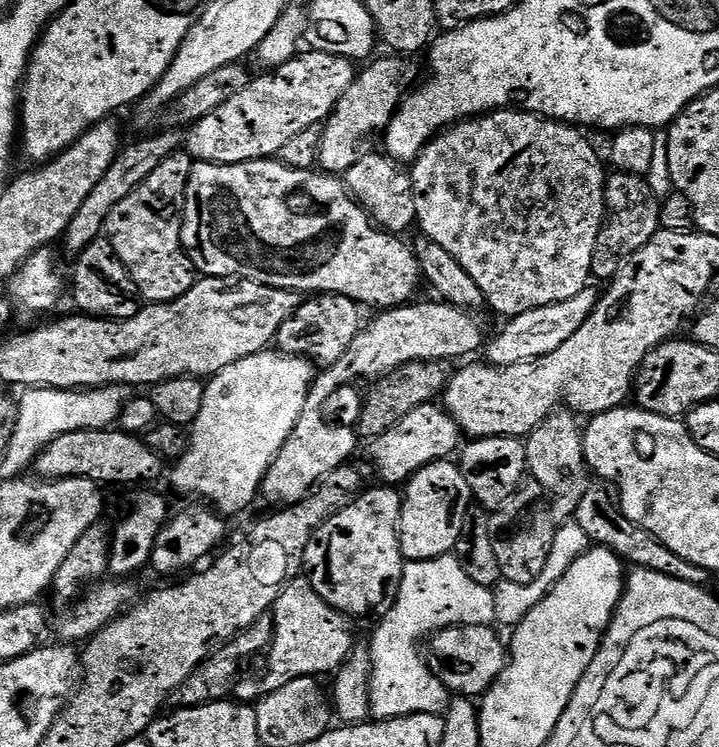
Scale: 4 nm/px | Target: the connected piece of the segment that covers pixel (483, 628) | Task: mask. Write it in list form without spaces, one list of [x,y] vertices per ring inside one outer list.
[[[458,625],[442,629],[427,641],[426,661],[430,671],[445,685],[449,693],[460,698],[480,698],[502,674],[508,665],[509,649],[500,641],[495,627],[484,625]]]

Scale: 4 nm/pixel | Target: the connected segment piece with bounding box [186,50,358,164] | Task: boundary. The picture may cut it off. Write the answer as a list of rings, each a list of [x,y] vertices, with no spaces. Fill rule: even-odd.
[[[304,50],[296,59],[282,66],[265,71],[264,76],[249,79],[246,90],[241,90],[235,98],[230,98],[218,110],[206,114],[197,124],[193,124],[186,132],[186,151],[196,162],[211,164],[244,164],[248,160],[267,160],[275,157],[294,138],[294,134],[306,130],[306,126],[324,122],[336,104],[354,82],[358,68],[355,63],[341,56],[331,56],[321,52]]]

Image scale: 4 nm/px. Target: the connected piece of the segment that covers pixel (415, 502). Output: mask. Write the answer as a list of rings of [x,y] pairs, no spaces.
[[[437,460],[414,473],[400,505],[400,552],[405,561],[438,559],[451,553],[461,541],[466,510],[472,503],[470,486],[455,463]]]

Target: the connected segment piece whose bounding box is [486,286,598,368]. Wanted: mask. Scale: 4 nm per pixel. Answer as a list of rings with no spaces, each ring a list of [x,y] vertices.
[[[592,286],[583,288],[581,292],[574,294],[574,298],[566,298],[566,302],[554,302],[550,306],[542,306],[538,310],[526,310],[526,314],[511,317],[505,323],[508,325],[497,334],[496,338],[487,341],[487,363],[505,368],[523,360],[536,360],[539,356],[558,350],[558,346],[569,340],[578,330],[578,326],[582,326],[582,322],[586,322],[586,318],[590,318],[590,314],[596,309],[598,292],[595,292],[594,288]]]

